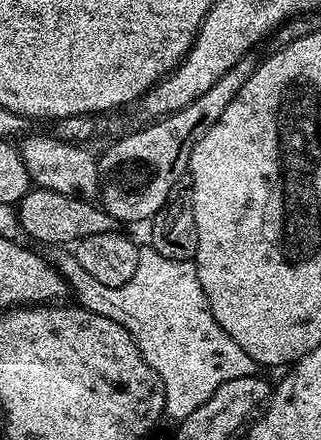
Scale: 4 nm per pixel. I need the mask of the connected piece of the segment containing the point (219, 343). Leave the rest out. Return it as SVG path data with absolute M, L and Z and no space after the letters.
M59 246L52 252L55 253L50 253L49 259L63 275L73 296L75 292L79 299L76 300L78 307L88 308L93 314L101 314L101 318L113 318L113 322L117 322L133 338L145 362L149 362L149 366L157 370L165 390L163 411L168 417L171 415L175 422L189 418L189 414L193 414L197 406L211 397L217 386L233 382L233 378L256 375L255 360L249 358L249 354L245 354L245 350L241 350L241 346L237 346L237 342L233 342L233 338L229 338L229 334L221 330L217 318L213 318L213 310L205 298L205 290L201 290L201 278L197 278L197 270L192 261L165 258L156 248L143 246L139 250L137 271L133 273L133 278L129 278L125 286L104 286L81 267L74 251Z

